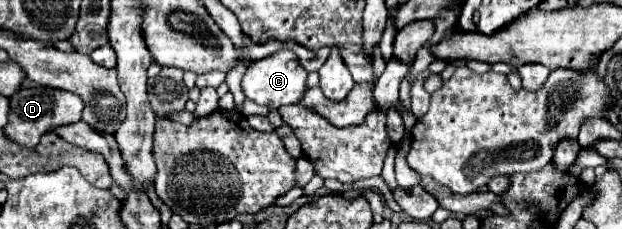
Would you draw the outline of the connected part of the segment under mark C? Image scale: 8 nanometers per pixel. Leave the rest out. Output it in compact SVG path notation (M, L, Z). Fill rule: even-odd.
M280 49L278 53L272 53L270 57L264 57L256 61L252 67L248 67L242 79L242 91L248 99L256 101L258 105L266 105L268 109L278 109L282 105L296 105L302 101L306 93L306 77L308 73L300 65L296 53L290 53L290 49Z

